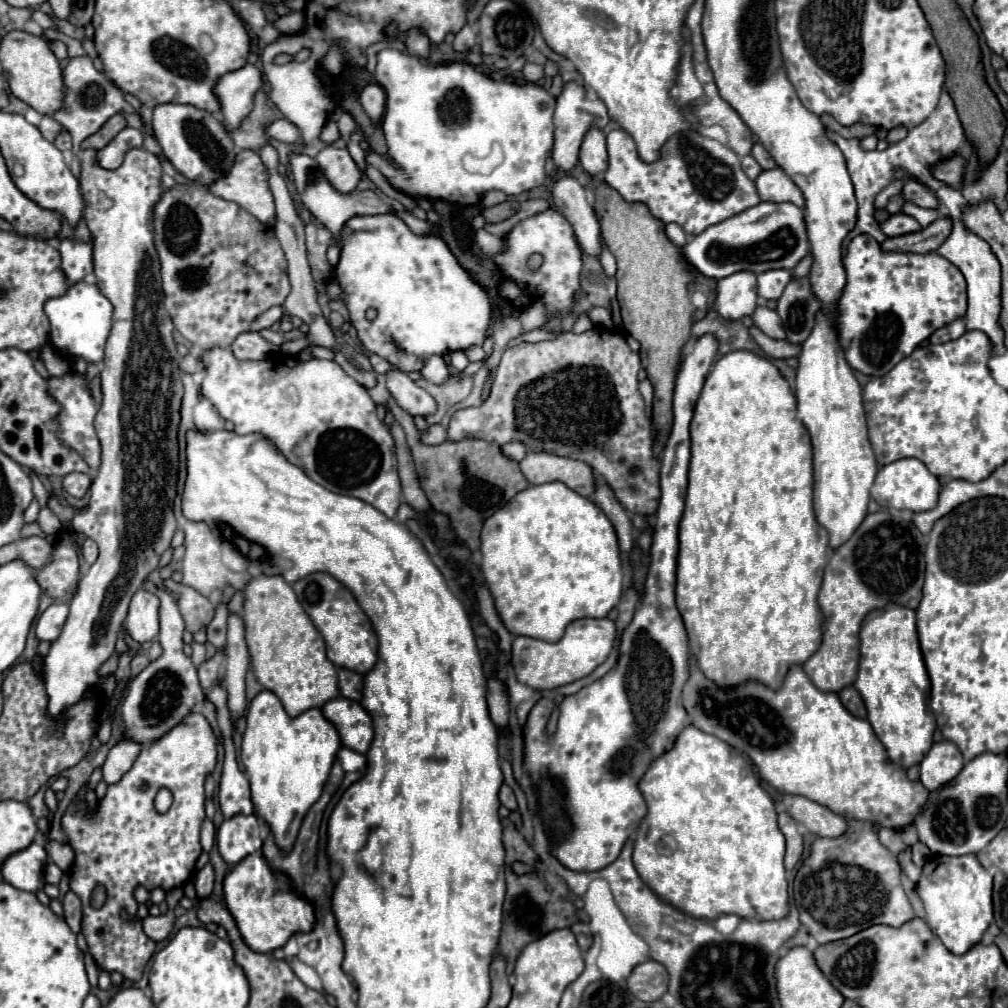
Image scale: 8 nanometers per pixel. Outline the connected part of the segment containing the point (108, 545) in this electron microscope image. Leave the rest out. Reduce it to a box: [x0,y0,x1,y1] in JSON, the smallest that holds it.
[43,148,181,718]

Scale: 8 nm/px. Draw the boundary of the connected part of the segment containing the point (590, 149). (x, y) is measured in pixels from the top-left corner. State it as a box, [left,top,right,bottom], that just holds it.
[579,128,607,176]

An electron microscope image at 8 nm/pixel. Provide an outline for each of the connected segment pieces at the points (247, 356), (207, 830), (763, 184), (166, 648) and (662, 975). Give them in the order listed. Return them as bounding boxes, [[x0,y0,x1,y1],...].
[[231,332,279,360],[201,818,215,852],[755,168,805,208],[121,582,205,742],[627,960,669,1002]]

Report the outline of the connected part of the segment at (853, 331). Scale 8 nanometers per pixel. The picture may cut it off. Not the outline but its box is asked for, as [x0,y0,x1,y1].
[833,234,967,376]

